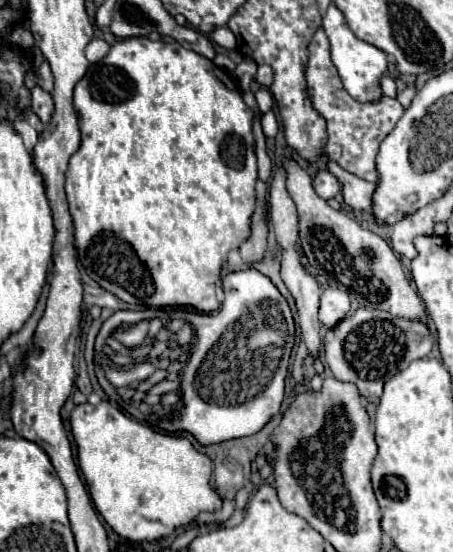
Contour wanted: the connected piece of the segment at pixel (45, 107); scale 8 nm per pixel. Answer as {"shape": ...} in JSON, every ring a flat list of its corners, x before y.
{"shape":[[33,86,31,90,31,110,41,118,43,124,47,124,51,120,51,114,53,114,53,98,49,92,45,92,41,86]]}

